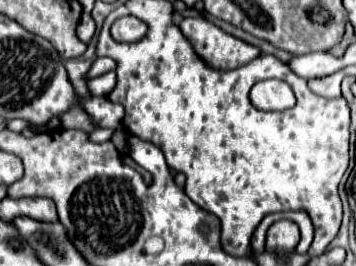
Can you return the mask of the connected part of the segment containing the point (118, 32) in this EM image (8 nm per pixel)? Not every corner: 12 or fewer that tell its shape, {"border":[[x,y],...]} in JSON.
{"border":[[134,16],[114,22],[114,40],[136,42],[146,34],[146,24]]}

